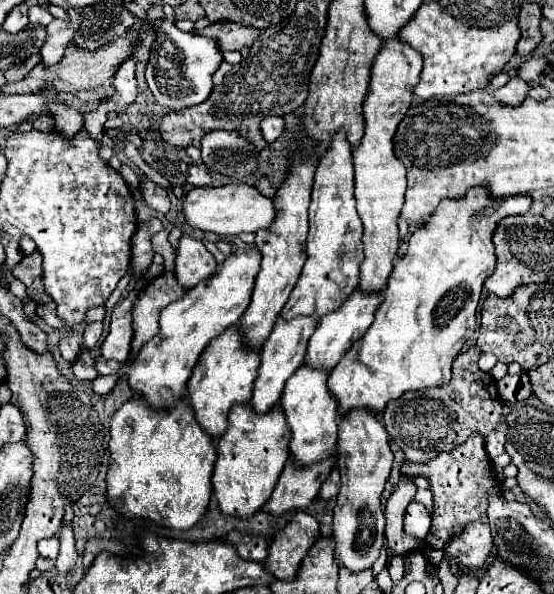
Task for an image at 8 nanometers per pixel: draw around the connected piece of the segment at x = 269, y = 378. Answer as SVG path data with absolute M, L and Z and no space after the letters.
M296 318L296 320L276 320L272 334L264 342L260 350L260 366L258 366L258 378L254 380L254 390L252 390L252 400L250 406L254 408L256 414L266 414L272 410L284 390L286 380L302 366L304 354L306 354L306 344L312 332L316 330L316 320L308 318Z

